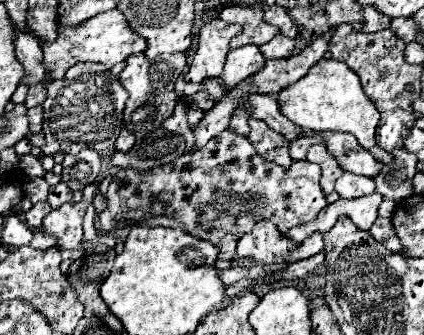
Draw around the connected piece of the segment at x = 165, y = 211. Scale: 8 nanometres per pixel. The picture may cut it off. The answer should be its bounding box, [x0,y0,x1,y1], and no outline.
[100,129,326,243]

